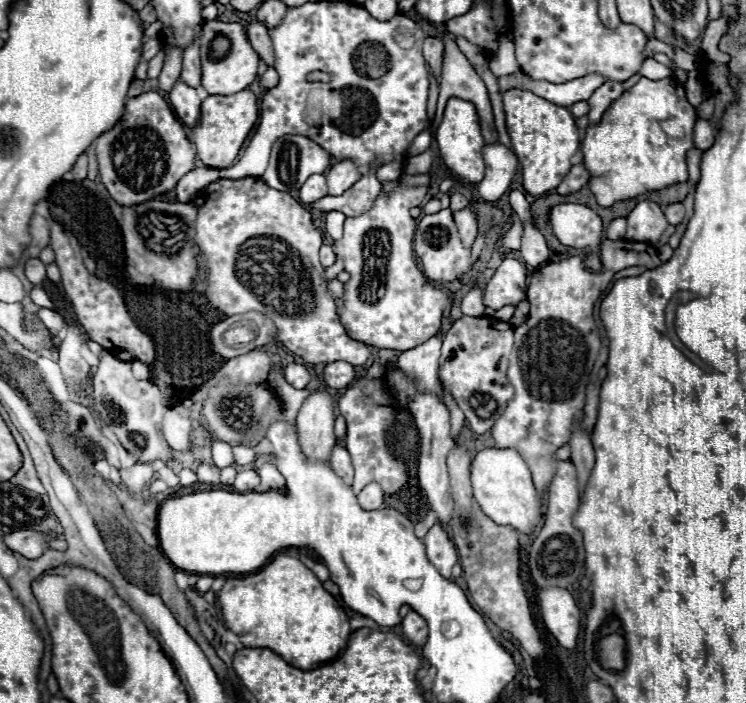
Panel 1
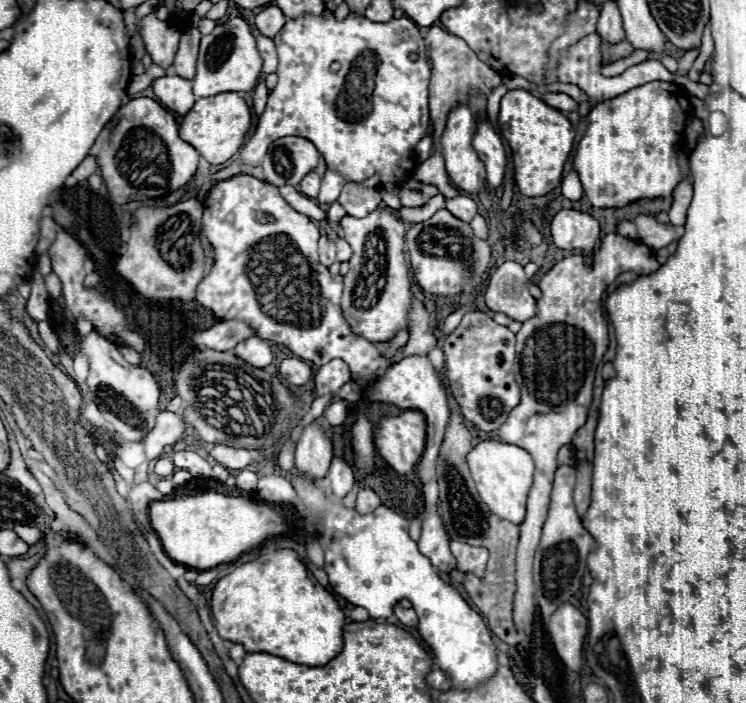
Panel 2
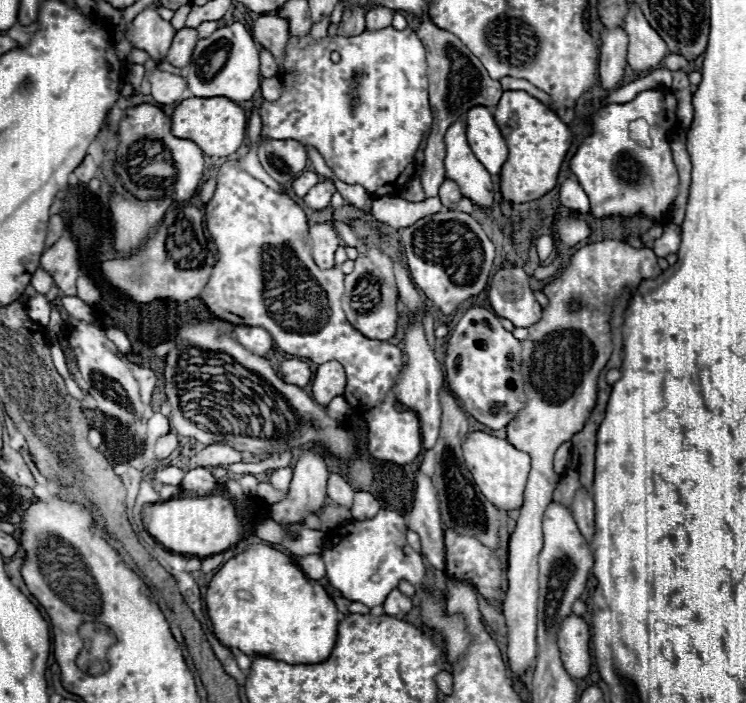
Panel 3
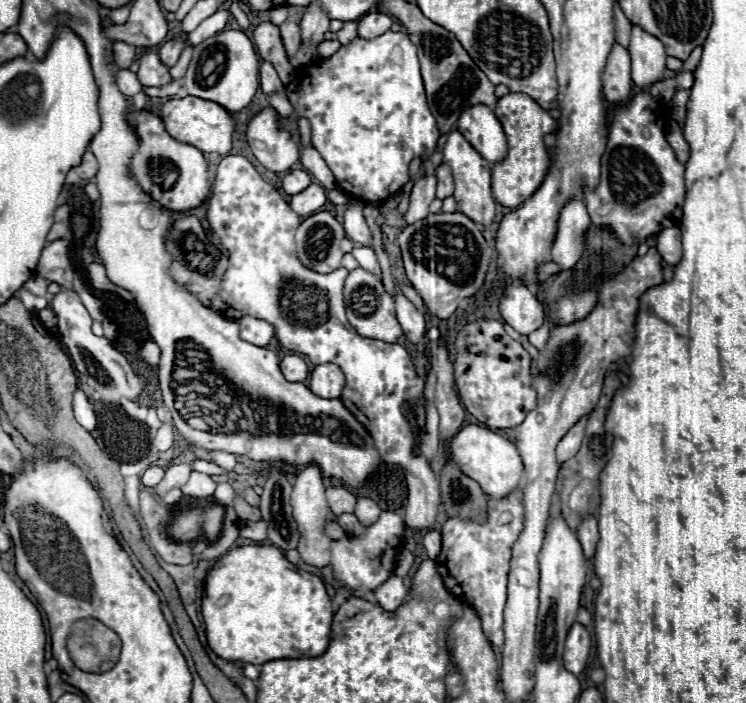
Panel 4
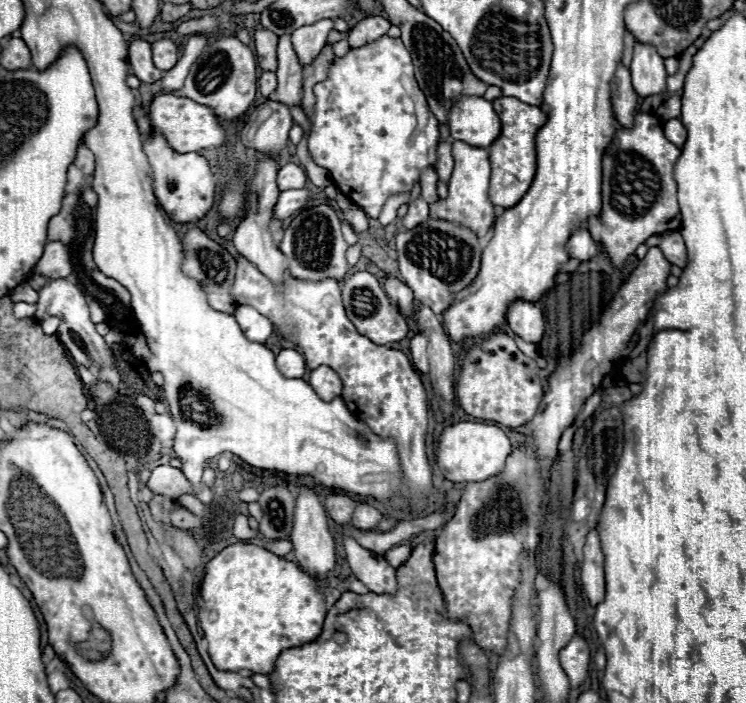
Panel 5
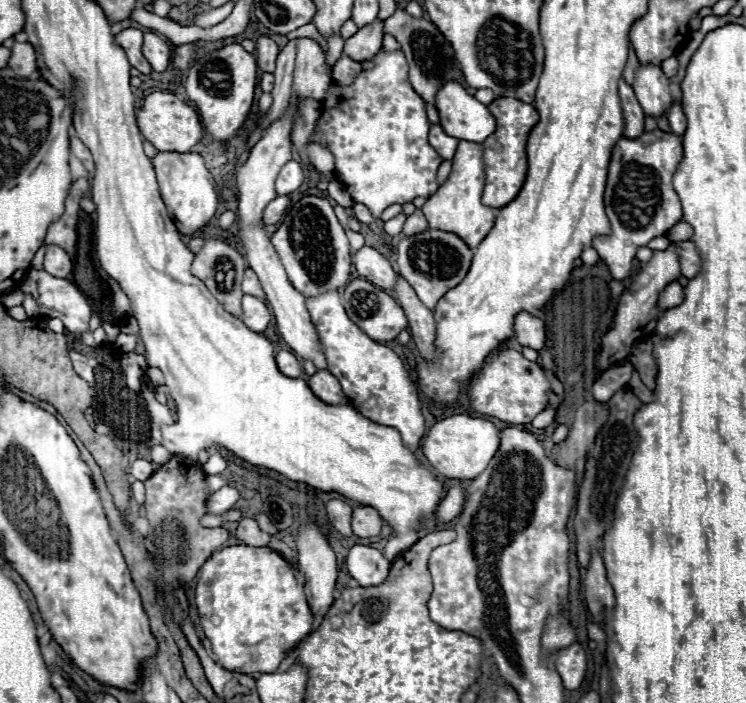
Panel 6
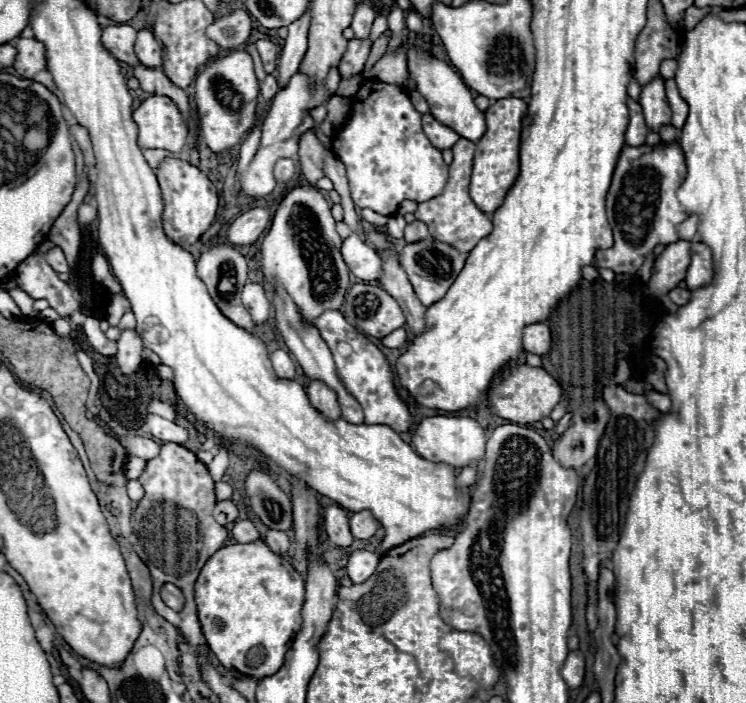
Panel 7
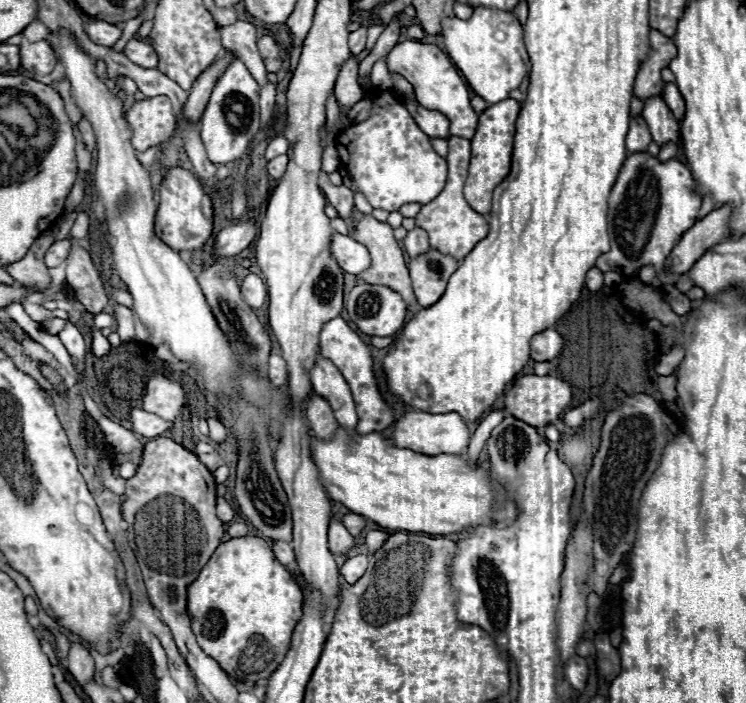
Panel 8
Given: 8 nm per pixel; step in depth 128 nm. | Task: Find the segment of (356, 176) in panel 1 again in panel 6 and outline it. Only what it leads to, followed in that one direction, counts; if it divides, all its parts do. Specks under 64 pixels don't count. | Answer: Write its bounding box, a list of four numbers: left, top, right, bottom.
[262,196,290,226]

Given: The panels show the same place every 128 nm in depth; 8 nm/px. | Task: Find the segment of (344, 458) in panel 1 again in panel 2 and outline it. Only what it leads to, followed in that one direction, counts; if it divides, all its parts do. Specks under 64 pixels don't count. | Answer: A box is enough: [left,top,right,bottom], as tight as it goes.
[328,458,354,498]

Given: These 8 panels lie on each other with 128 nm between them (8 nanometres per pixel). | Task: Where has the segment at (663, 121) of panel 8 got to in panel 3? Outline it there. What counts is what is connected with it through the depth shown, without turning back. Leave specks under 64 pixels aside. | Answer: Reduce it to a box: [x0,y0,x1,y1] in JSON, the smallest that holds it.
[624,4,668,76]

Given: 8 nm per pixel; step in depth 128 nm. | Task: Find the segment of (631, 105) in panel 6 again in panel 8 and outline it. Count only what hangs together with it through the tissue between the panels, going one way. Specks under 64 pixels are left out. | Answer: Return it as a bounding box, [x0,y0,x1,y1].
[626,116,652,152]

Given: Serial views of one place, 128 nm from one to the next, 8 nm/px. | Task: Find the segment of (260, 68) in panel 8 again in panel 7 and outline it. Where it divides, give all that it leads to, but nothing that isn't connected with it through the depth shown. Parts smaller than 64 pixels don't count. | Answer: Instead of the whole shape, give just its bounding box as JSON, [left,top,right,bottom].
[206,10,252,52]

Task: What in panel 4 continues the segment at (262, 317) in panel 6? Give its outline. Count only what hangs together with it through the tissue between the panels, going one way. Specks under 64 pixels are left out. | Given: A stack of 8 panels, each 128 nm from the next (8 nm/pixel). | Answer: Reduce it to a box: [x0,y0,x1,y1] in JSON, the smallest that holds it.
[238,316,274,346]

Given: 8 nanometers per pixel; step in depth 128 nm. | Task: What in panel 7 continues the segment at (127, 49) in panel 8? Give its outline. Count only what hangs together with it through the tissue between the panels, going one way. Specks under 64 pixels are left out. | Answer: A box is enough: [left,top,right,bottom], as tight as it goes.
[134,30,162,66]

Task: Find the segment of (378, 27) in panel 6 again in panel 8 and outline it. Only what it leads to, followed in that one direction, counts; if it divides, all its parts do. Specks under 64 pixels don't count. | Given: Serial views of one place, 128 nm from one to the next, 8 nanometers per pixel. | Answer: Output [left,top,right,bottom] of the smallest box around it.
[334,56,362,110]

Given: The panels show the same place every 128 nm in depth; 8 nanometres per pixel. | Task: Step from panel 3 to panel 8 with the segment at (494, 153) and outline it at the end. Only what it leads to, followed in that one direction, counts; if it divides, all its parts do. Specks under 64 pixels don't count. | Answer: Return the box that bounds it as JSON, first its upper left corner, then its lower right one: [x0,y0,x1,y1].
[386,40,478,140]

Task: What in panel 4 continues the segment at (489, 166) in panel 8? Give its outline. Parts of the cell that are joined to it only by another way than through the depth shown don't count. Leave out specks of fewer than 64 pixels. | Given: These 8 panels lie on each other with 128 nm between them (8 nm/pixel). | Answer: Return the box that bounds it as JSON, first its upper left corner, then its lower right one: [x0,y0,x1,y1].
[492,92,556,208]

